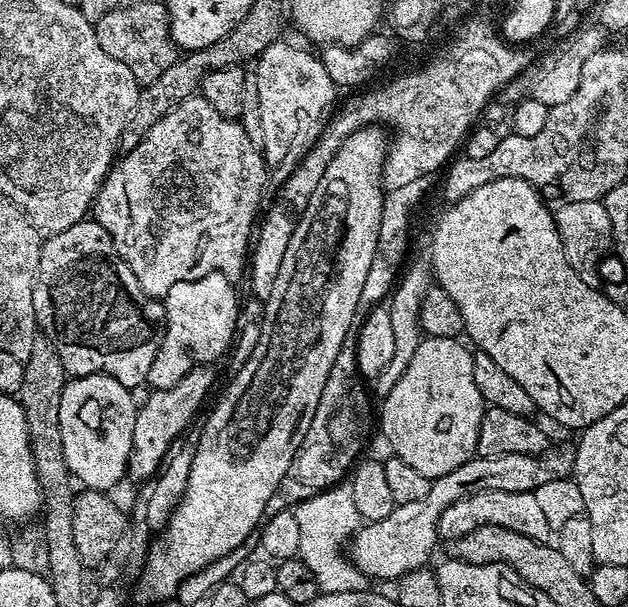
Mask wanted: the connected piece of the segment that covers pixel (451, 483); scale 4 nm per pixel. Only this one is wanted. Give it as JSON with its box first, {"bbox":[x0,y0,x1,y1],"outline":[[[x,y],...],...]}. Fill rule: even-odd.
{"bbox":[350,443,576,581],"outline":[[[566,443],[552,445],[543,453],[536,455],[502,454],[498,457],[480,457],[477,455],[471,457],[457,469],[452,469],[448,473],[443,474],[442,477],[432,480],[429,492],[421,499],[397,504],[389,517],[383,518],[382,521],[378,522],[367,522],[364,526],[361,526],[350,539],[350,547],[352,543],[350,558],[353,565],[370,579],[384,579],[386,581],[390,579],[398,581],[406,573],[412,572],[416,568],[427,566],[430,561],[428,559],[431,557],[436,543],[438,544],[438,521],[441,520],[442,514],[446,509],[454,505],[455,501],[462,501],[463,498],[486,492],[534,493],[538,486],[546,485],[549,481],[569,478],[575,470],[576,452],[573,446],[569,445],[568,447],[568,445]]]}

